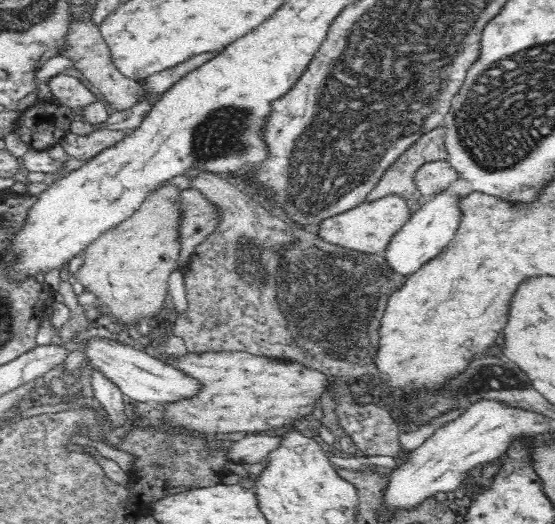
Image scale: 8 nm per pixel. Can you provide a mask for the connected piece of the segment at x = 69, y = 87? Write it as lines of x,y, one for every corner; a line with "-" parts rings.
61,73
51,79
51,90
57,96
58,103
69,108
82,110
93,103
97,103
95,93
91,93
79,79

